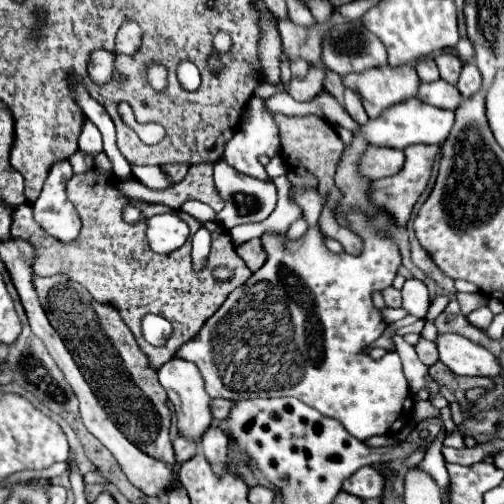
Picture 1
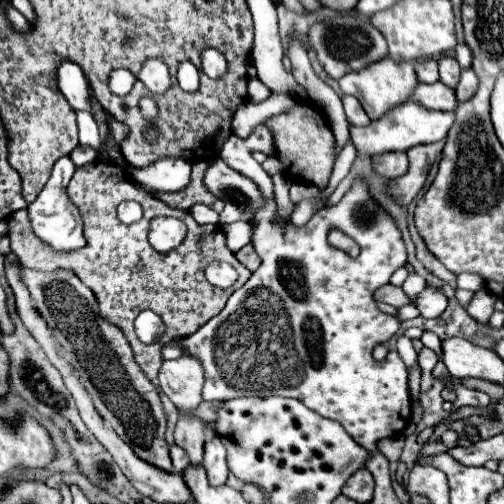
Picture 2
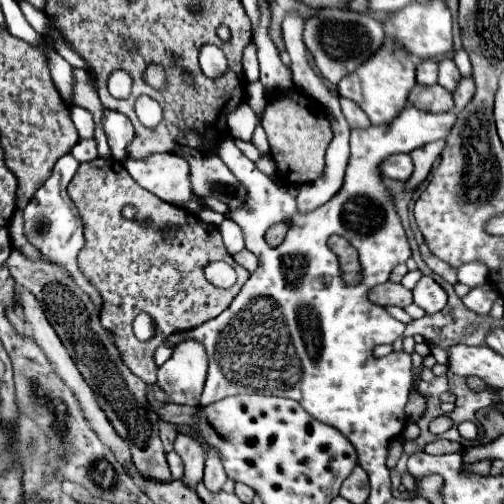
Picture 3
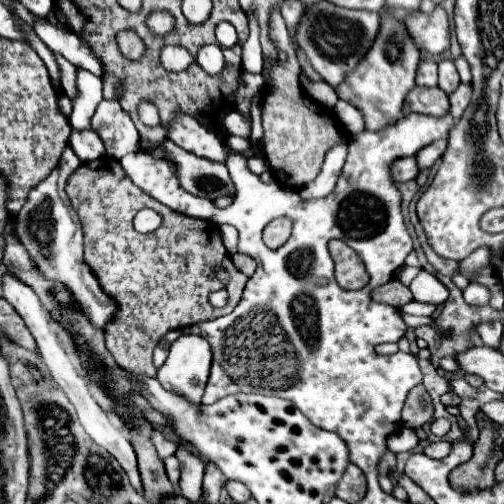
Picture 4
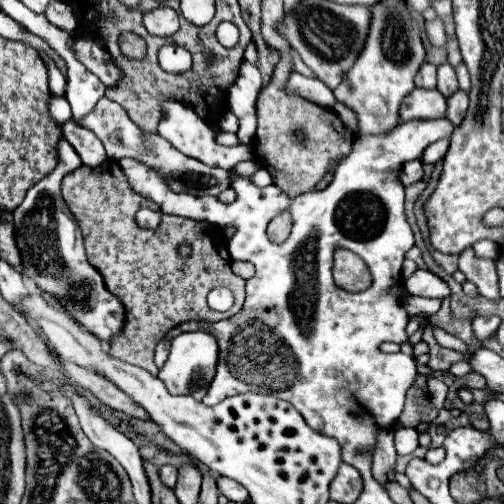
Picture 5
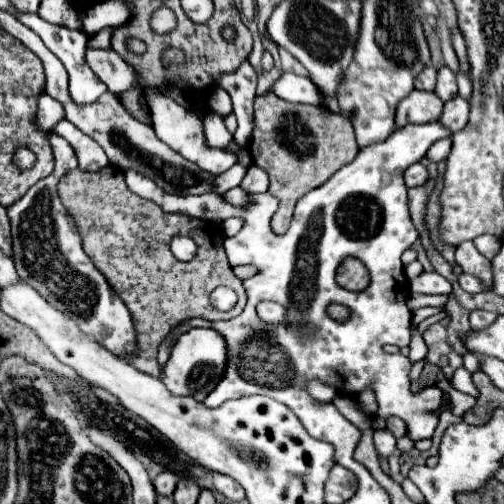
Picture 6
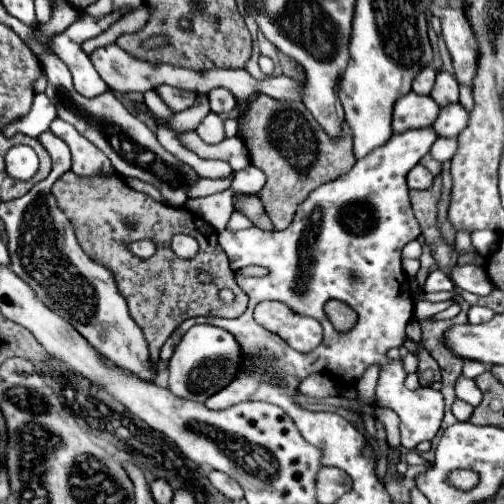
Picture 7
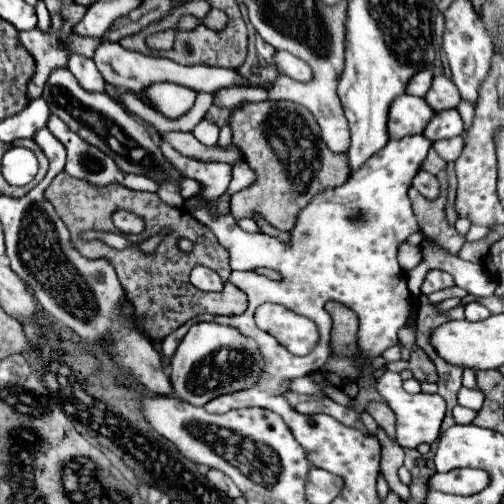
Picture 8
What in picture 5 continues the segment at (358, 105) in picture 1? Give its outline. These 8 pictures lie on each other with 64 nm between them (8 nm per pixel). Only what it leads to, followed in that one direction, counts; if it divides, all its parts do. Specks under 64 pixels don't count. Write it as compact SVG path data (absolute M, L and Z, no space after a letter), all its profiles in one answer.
M336 102L334 110L336 110L336 114L340 116L340 120L344 122L346 128L352 128L352 132L358 132L358 120L356 120L356 114L354 114L350 108L346 108L346 104Z

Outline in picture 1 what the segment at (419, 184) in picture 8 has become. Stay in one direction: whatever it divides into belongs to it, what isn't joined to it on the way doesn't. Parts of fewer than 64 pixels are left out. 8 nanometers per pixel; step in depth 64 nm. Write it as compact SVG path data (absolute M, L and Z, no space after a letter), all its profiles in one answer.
M368 144L366 152L360 156L358 174L368 180L378 180L386 176L394 176L400 172L404 164L404 152L396 148L380 148Z

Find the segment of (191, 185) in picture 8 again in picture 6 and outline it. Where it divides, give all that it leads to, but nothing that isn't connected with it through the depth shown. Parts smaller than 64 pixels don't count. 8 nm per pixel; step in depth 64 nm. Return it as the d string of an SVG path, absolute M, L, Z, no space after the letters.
M234 164L230 170L226 170L224 174L218 176L216 186L214 186L214 192L216 192L216 194L224 194L226 190L230 190L230 188L234 188L234 186L240 186L242 178L246 176L246 172L248 172L248 166Z

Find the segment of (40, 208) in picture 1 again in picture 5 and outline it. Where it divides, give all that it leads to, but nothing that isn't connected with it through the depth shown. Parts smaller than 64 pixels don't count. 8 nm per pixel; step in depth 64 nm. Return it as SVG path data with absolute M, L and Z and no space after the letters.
M60 140L58 152L60 160L54 172L34 184L28 190L24 202L16 208L16 212L12 212L16 242L24 260L24 278L56 296L88 332L104 342L110 342L110 338L124 326L124 306L114 294L106 290L102 276L88 264L80 228L60 192L64 176L76 170L76 150L66 140Z

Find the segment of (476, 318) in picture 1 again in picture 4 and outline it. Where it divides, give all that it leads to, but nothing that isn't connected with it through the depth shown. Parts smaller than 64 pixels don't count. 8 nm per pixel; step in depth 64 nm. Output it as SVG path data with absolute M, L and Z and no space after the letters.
M468 284L468 288L464 290L464 300L472 306L484 306L490 302L490 290L488 286L482 284Z

